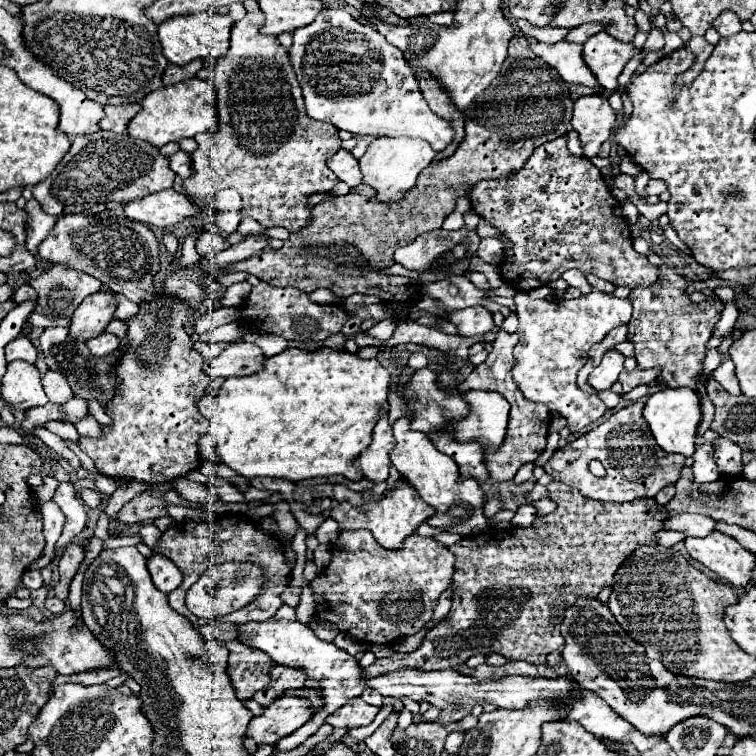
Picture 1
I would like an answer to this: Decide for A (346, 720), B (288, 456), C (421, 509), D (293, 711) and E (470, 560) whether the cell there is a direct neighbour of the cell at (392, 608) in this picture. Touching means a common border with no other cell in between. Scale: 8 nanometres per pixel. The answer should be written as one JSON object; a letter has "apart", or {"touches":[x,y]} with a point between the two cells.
{"A":"apart","B":"apart","C":{"touches":[381,544]},"D":"apart","E":{"touches":[454,563]}}

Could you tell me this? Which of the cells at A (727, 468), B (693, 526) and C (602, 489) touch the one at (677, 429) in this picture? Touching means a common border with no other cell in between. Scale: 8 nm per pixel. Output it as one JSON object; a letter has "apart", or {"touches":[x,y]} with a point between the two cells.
{"A":"apart","B":"apart","C":{"touches":[655,439]}}

